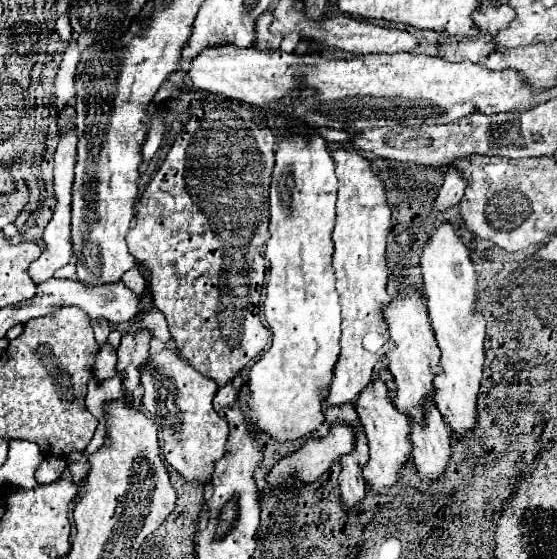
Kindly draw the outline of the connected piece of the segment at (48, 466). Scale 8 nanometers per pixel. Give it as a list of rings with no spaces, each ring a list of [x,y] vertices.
[[[45,459],[35,472],[35,479],[40,485],[54,483],[66,467],[66,459]]]

